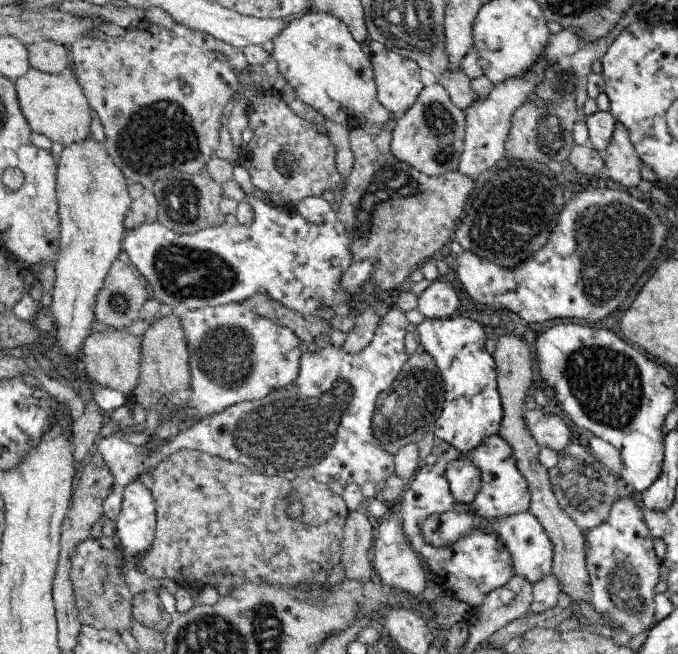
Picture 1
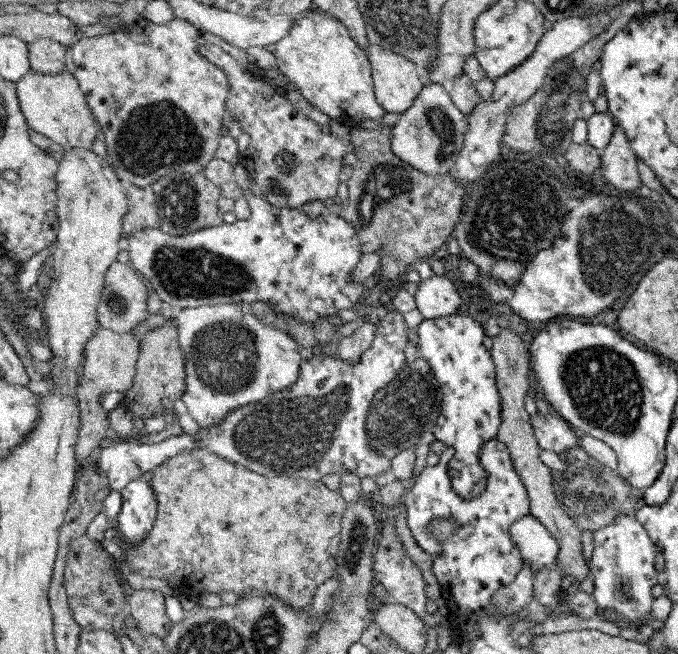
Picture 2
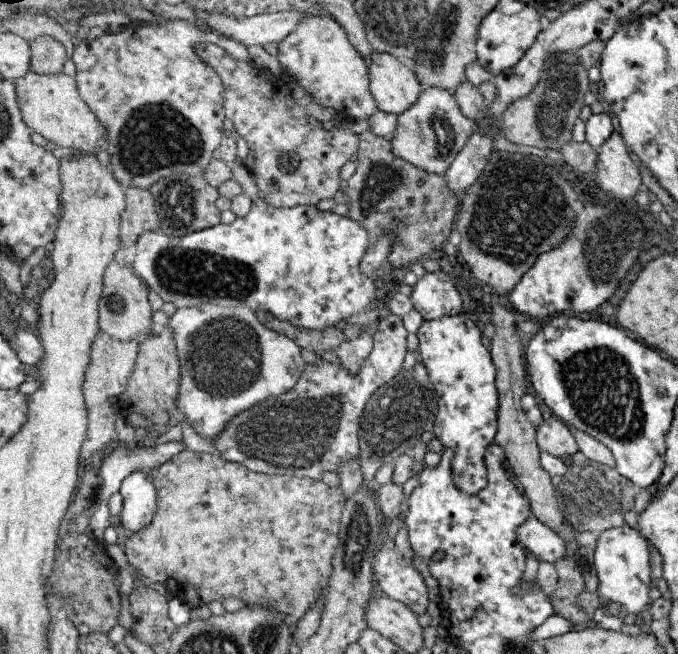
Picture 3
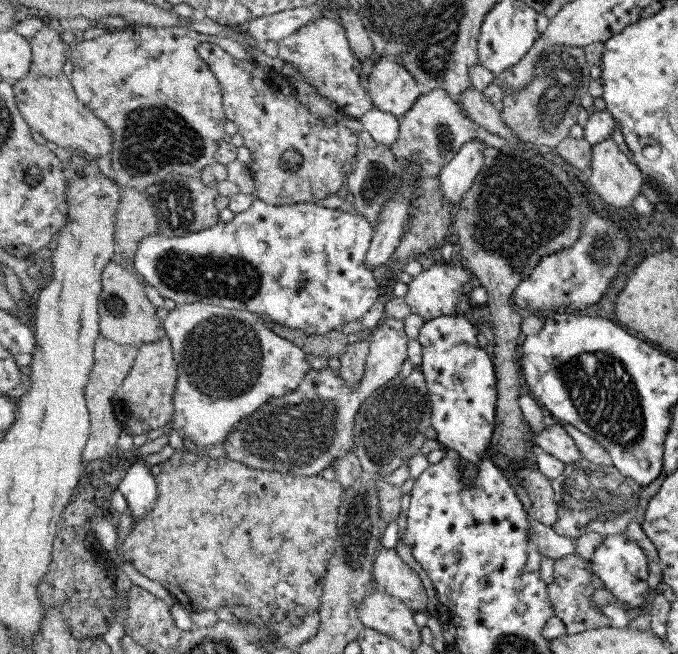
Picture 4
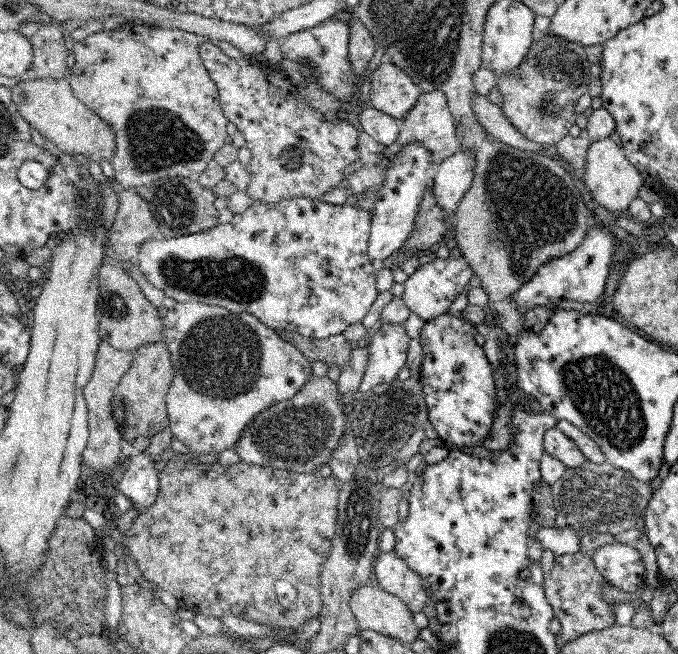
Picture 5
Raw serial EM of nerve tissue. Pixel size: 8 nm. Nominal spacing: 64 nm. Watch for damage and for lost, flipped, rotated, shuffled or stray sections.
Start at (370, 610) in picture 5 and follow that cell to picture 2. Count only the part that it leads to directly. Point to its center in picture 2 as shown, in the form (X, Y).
(403, 625)

